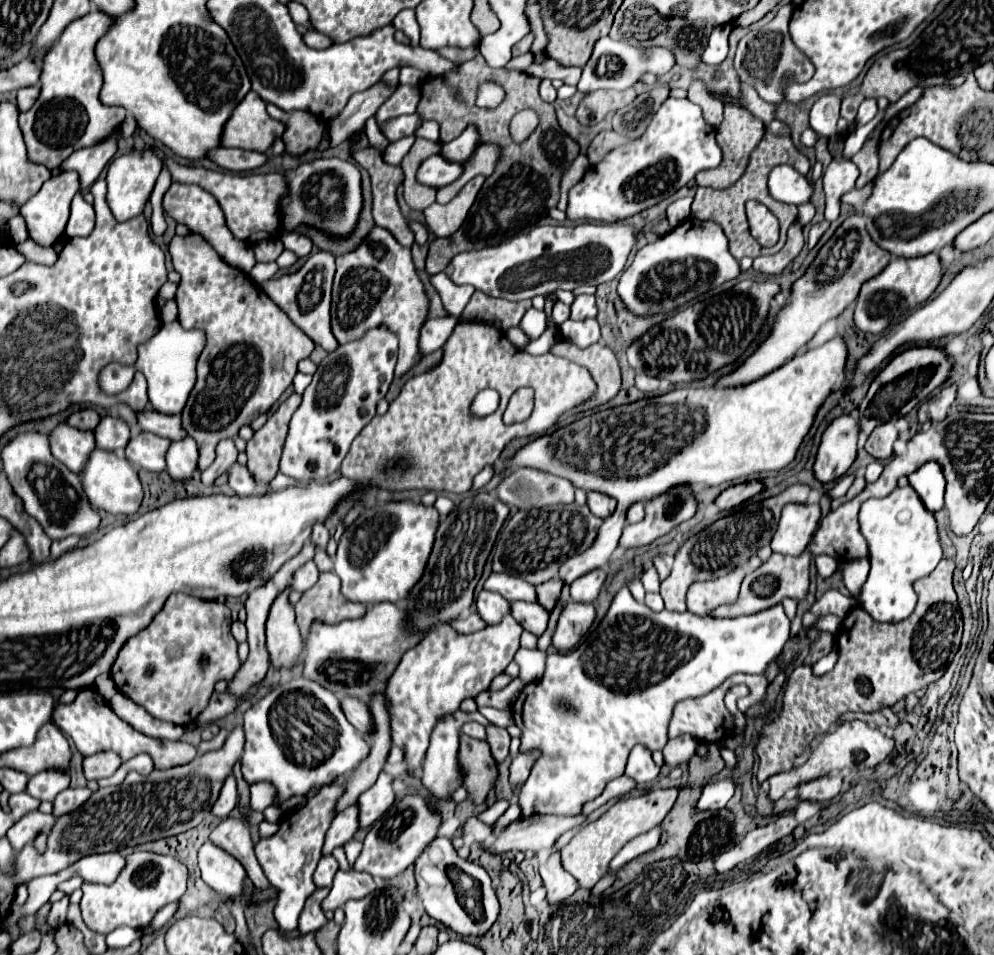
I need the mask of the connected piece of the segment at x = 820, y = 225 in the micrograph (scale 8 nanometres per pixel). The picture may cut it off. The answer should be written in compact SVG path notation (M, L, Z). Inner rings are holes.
M821 220L821 222L817 222L817 224L811 224L811 230L809 230L809 248L813 248L815 244L817 244L817 240L823 236L823 232L827 230L827 226L829 226L829 222L827 220Z

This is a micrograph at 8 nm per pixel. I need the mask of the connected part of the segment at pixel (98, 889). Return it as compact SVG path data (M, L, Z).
M133 852L127 858L127 864L119 878L105 886L105 884L87 884L83 882L83 898L81 898L81 914L85 924L101 934L109 934L117 926L125 924L131 928L147 926L159 908L177 902L187 884L187 866L175 860L173 856L163 856L155 852Z

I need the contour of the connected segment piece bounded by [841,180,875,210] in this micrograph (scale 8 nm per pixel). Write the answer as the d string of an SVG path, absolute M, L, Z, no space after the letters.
M871 180L865 188L861 188L861 190L851 190L851 192L847 192L847 196L843 196L843 200L841 202L845 202L845 204L851 204L851 206L855 206L857 210L861 210L863 208L863 200L867 200L867 196L871 196L871 184L873 184L875 180Z

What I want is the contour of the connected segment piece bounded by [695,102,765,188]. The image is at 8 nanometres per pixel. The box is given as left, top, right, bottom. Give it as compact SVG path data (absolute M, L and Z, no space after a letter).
M725 102L725 110L723 110L723 122L721 126L717 128L717 144L719 148L723 150L723 160L717 168L709 168L709 170L703 170L703 172L697 172L695 174L695 182L697 186L711 186L711 188L727 188L731 184L735 184L741 174L745 172L745 166L749 162L749 154L753 152L753 148L761 142L763 134L765 134L765 124L753 116L747 108L743 106L737 106L737 104L731 104L731 102Z

